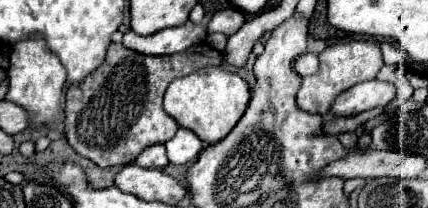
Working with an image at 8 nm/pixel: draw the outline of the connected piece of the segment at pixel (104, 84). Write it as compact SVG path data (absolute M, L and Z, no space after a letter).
M206 42L196 44L188 48L186 52L170 54L170 56L142 56L124 44L110 44L108 54L104 64L94 70L82 84L68 88L66 90L66 138L70 146L84 158L90 158L102 168L108 166L120 166L120 164L130 164L136 160L136 156L152 144L164 144L168 142L176 130L178 124L174 118L170 118L164 108L162 108L162 96L164 88L186 74L192 74L194 70L202 70L208 66L208 56L210 56L210 66L220 66L222 54L208 46Z

